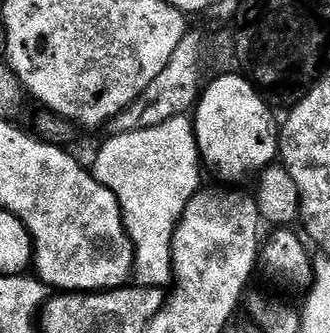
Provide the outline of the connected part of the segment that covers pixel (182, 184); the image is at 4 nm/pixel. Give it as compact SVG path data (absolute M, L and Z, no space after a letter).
M190 116L174 117L157 127L141 131L119 133L110 136L95 157L93 176L106 189L113 191L123 212L123 226L135 244L137 262L137 281L143 287L167 287L172 284L171 241L175 238L175 228L183 218L187 204L200 192L199 169L201 158L199 144L195 138L195 126Z

